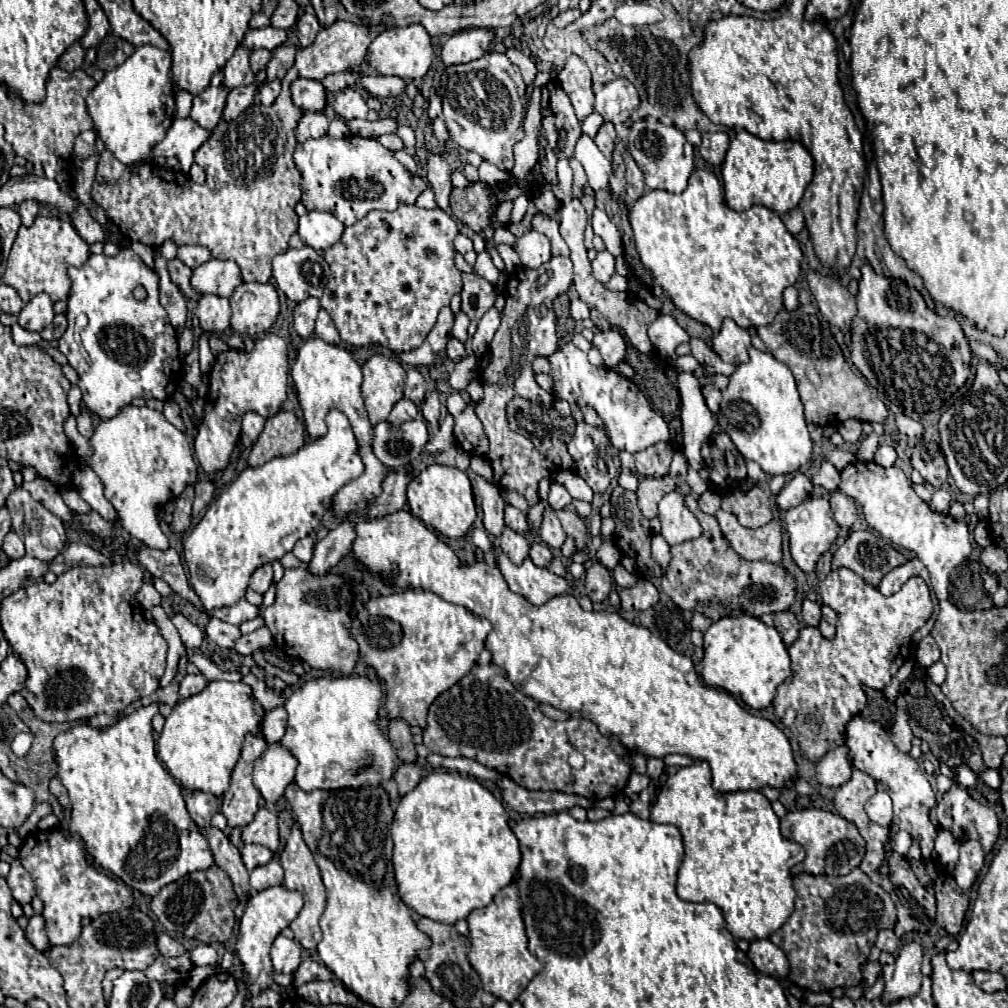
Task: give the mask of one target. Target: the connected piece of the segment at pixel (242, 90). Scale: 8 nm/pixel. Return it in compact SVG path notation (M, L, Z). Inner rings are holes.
M255 84L233 88L229 92L229 98L227 98L227 104L225 104L225 110L223 110L223 118L235 120L241 112L245 112L255 102L255 94L257 94Z

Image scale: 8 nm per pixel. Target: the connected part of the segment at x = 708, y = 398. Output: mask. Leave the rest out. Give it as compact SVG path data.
M703 386L703 398L707 402L707 408L717 414L719 412L719 402L721 402L721 392L715 386Z

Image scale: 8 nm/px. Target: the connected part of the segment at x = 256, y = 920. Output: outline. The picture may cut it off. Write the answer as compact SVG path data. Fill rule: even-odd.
M283 884L261 890L253 898L249 898L245 914L239 922L239 938L237 938L237 948L235 948L239 960L243 962L243 968L247 972L249 996L259 994L261 990L265 990L273 984L273 980L271 980L273 966L271 966L271 956L269 956L271 944L279 936L279 932L297 918L301 908L303 908L303 896L295 890L285 888Z

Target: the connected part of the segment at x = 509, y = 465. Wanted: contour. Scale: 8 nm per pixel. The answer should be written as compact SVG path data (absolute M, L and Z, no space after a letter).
M555 256L537 270L521 268L515 274L509 274L505 284L505 308L501 312L501 326L495 332L495 338L489 346L491 350L491 364L483 372L483 390L485 398L475 404L475 412L483 422L485 434L491 442L489 462L493 468L495 486L511 488L523 494L529 504L537 504L537 482L541 478L553 478L555 466L537 452L533 442L522 434L513 432L505 416L505 406L513 396L523 396L535 400L543 406L551 406L555 400L549 392L541 390L535 382L533 360L537 356L549 358L557 350L557 332L555 332L555 312L553 312L553 298L567 292L573 280L573 264L569 258Z

